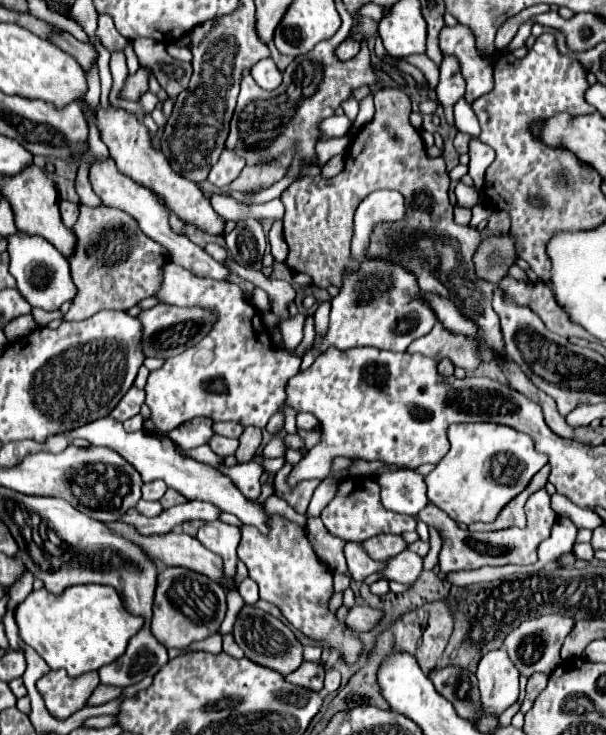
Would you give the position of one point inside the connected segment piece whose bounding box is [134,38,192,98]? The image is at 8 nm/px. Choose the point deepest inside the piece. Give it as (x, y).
(173, 75)

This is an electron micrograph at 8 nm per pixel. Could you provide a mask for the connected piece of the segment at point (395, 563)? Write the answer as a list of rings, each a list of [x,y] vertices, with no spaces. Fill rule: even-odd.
[[[404,550],[402,554],[396,554],[386,560],[386,566],[378,572],[386,580],[402,582],[402,584],[412,584],[422,572],[422,558],[414,552]]]

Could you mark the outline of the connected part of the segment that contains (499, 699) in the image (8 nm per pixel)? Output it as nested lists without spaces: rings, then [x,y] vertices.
[[[504,648],[482,656],[476,678],[480,690],[480,710],[484,716],[500,716],[518,700],[518,670]]]

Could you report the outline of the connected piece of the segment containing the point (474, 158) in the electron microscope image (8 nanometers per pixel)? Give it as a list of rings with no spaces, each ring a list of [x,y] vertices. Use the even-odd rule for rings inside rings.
[[[476,140],[470,142],[470,176],[474,180],[474,186],[482,188],[482,178],[484,178],[484,172],[486,172],[486,166],[490,166],[490,162],[494,160],[494,150],[486,144],[480,144]]]

